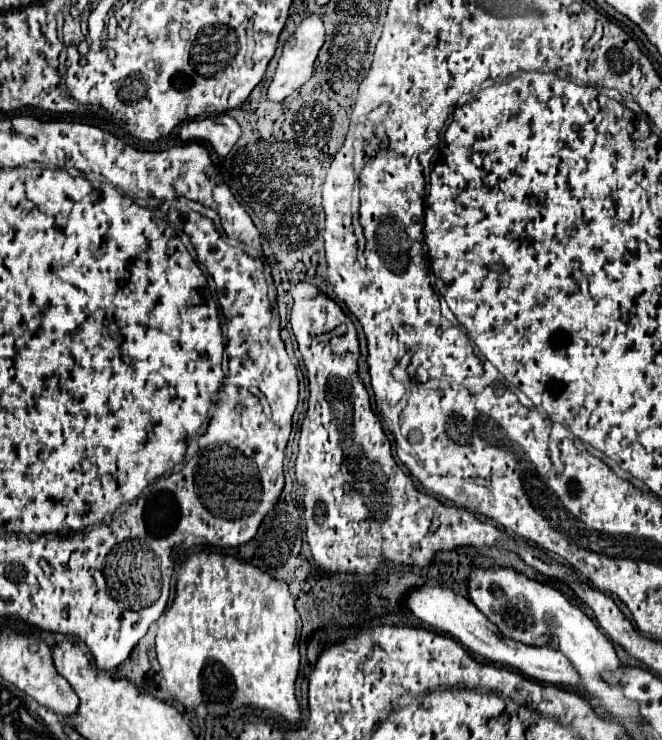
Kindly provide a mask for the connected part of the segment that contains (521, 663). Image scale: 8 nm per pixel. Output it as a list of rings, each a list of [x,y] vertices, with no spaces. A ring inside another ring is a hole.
[[[442,586],[418,588],[418,590],[408,594],[406,606],[412,610],[414,616],[418,616],[420,620],[428,622],[430,626],[454,636],[470,652],[480,654],[482,658],[486,658],[490,662],[512,666],[520,674],[532,678],[532,680],[544,682],[544,684],[554,684],[554,686],[560,686],[560,684],[576,686],[576,684],[580,684],[578,672],[572,668],[568,658],[564,654],[560,654],[560,650],[552,650],[548,646],[544,646],[544,648],[526,646],[522,642],[516,642],[516,640],[500,634],[500,630],[470,600],[466,600],[460,594],[454,594],[448,588],[442,588]]]

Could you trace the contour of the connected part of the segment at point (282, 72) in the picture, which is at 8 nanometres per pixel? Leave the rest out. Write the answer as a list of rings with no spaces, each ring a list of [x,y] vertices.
[[[308,16],[298,28],[296,32],[286,40],[284,48],[282,48],[282,56],[278,60],[278,68],[276,68],[276,74],[268,86],[268,100],[272,102],[280,102],[284,100],[286,96],[290,96],[292,92],[296,92],[304,82],[310,80],[312,76],[312,66],[314,66],[314,60],[318,56],[318,50],[322,48],[324,44],[324,24],[318,16]]]

